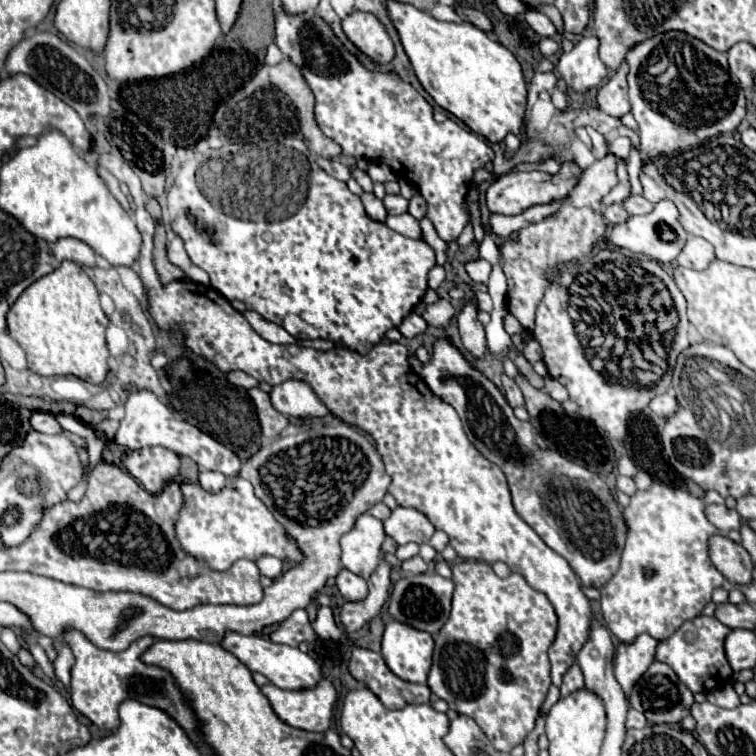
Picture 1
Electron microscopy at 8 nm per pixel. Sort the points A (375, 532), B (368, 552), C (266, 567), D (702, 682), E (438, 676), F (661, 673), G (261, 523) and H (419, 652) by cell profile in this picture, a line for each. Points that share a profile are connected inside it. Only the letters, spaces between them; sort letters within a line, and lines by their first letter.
A B
C
D
E
F
G
H

